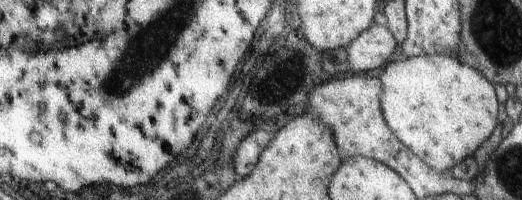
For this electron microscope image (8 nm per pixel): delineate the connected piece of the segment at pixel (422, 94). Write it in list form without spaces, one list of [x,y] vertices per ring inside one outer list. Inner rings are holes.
[[[441,53],[404,57],[401,61],[391,61],[385,65],[379,75],[379,108],[383,120],[393,131],[393,136],[435,172],[448,171],[459,161],[470,157],[491,136],[491,131],[497,125],[499,104],[493,84],[477,69],[467,67],[455,59],[454,56]]]

